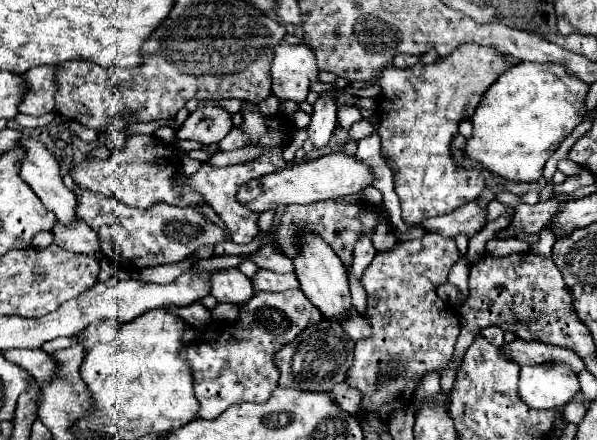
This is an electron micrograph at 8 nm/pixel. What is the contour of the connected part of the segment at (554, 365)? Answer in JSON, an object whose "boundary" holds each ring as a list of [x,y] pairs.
{"boundary":[[[546,362],[538,366],[522,366],[520,398],[532,408],[566,406],[578,392],[580,382],[576,372],[562,362]]]}

